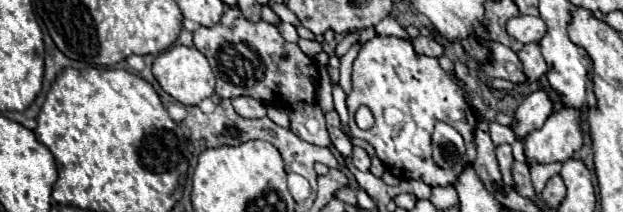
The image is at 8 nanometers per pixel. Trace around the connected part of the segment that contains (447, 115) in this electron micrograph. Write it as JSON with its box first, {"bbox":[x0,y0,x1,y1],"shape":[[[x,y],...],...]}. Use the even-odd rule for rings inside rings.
{"bbox":[346,36,476,186],"shape":[[[374,36],[368,40],[352,66],[352,94],[346,98],[350,112],[350,132],[356,138],[366,140],[386,164],[386,168],[400,180],[422,180],[428,186],[454,186],[460,170],[468,168],[476,158],[474,128],[476,116],[468,108],[462,90],[450,80],[436,58],[418,56],[408,40],[394,36]],[[360,106],[368,106],[374,116],[374,126],[360,130],[354,122],[354,114]],[[436,122],[446,122],[456,128],[464,142],[466,154],[454,166],[454,170],[440,170],[430,160],[430,136]]]}

